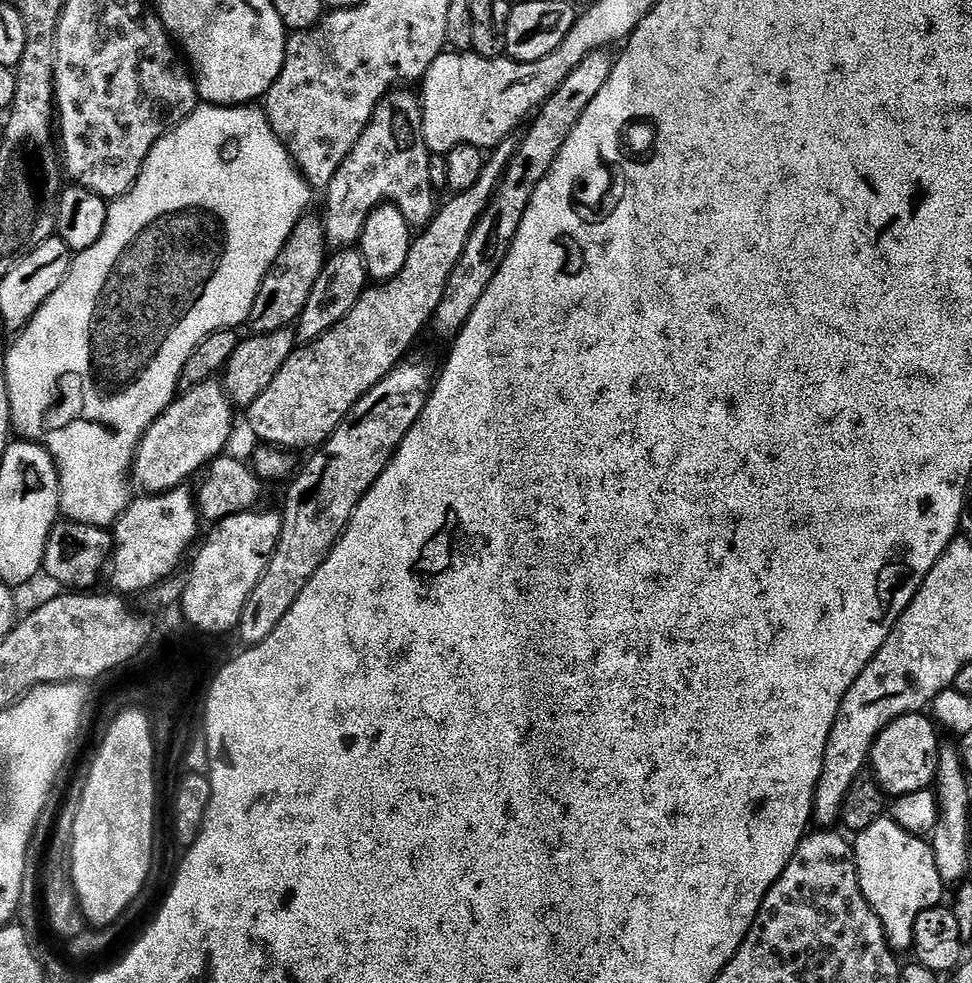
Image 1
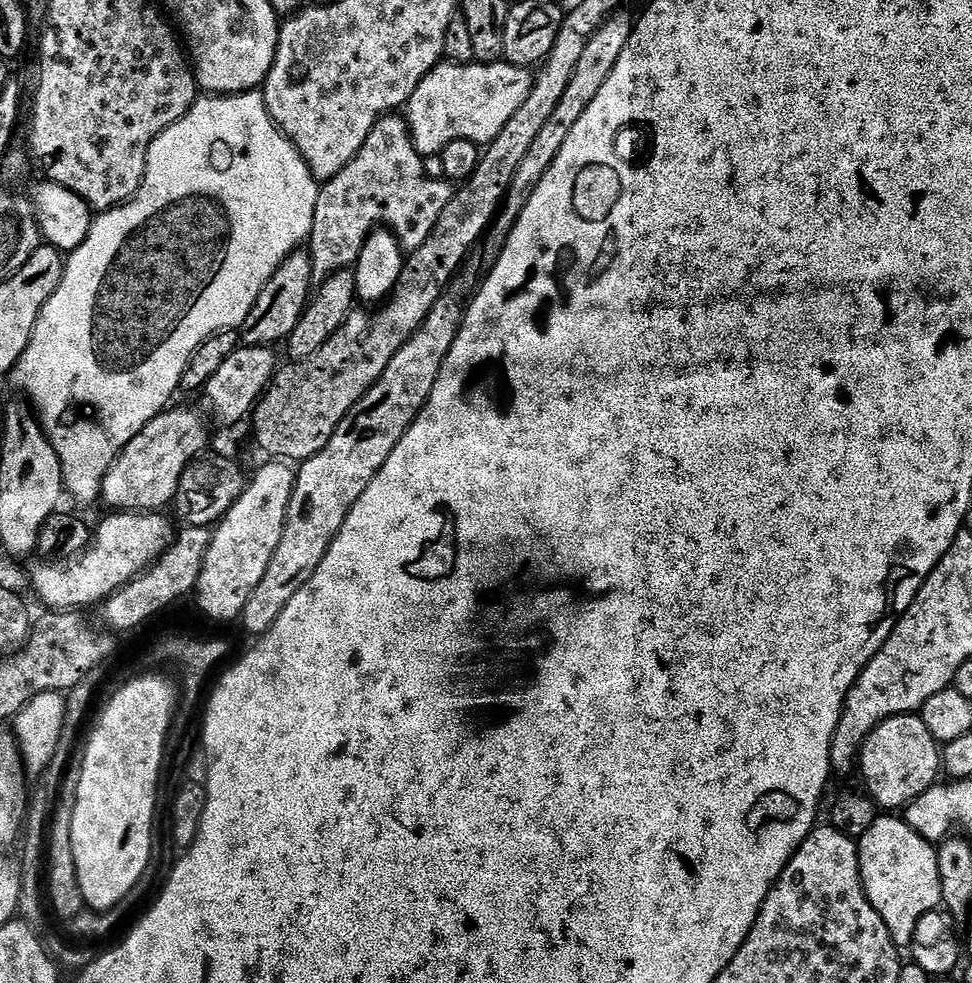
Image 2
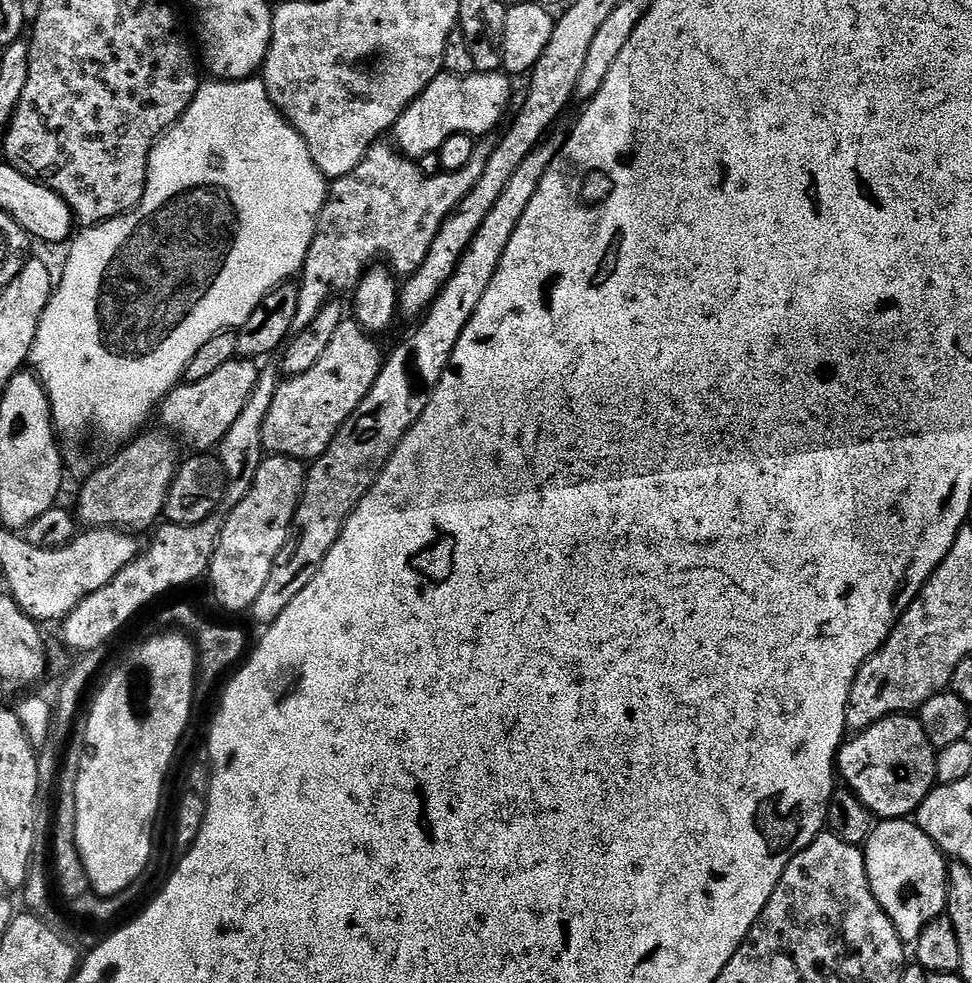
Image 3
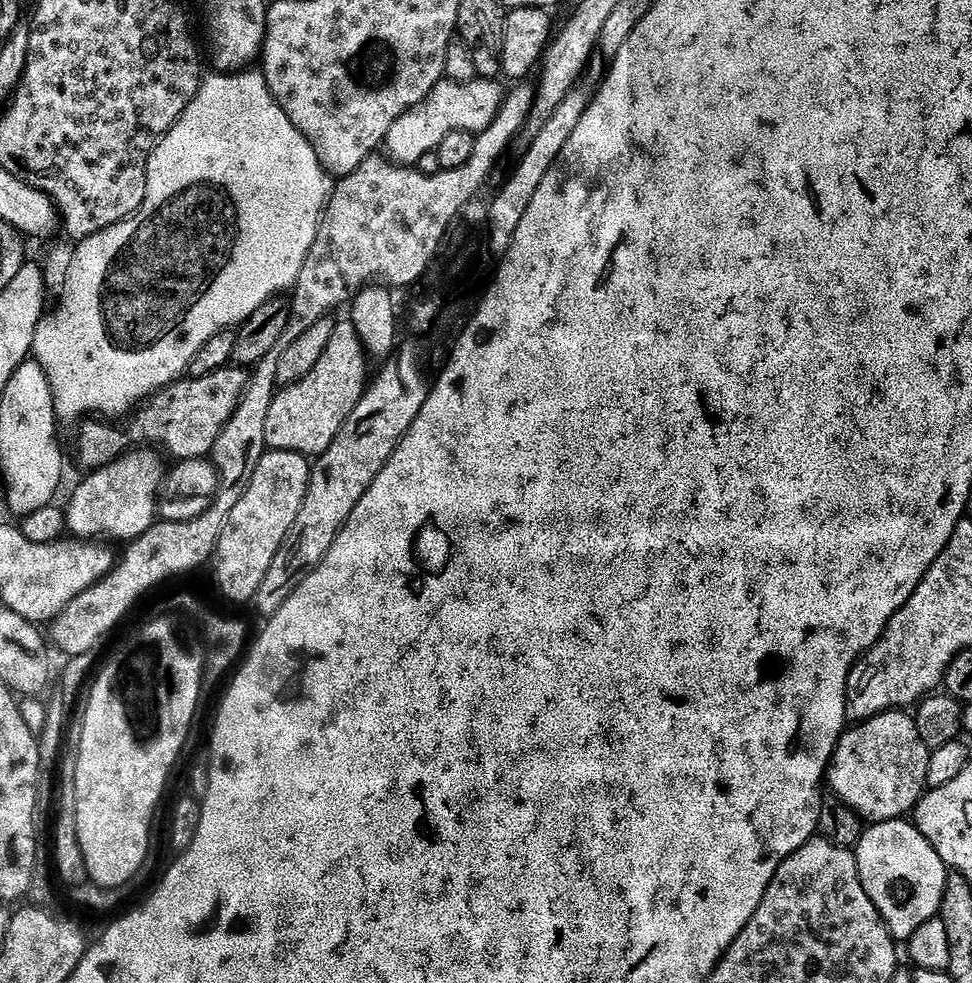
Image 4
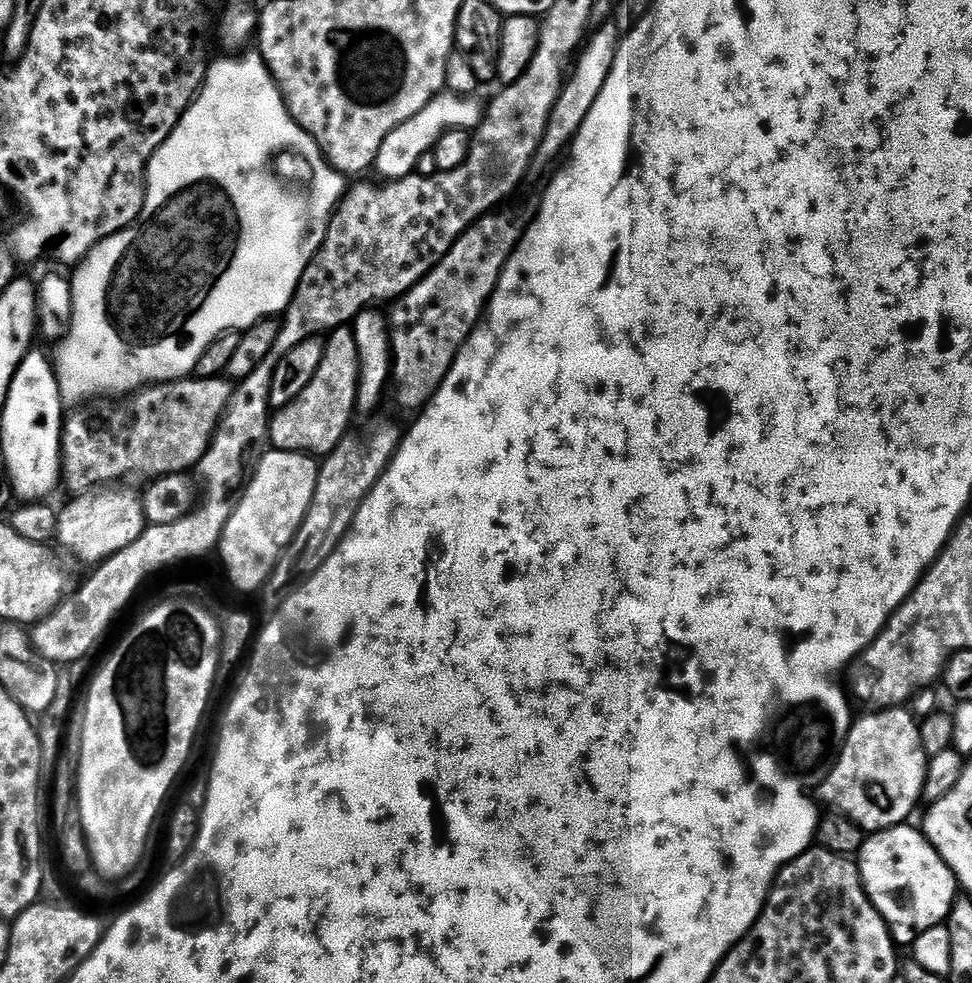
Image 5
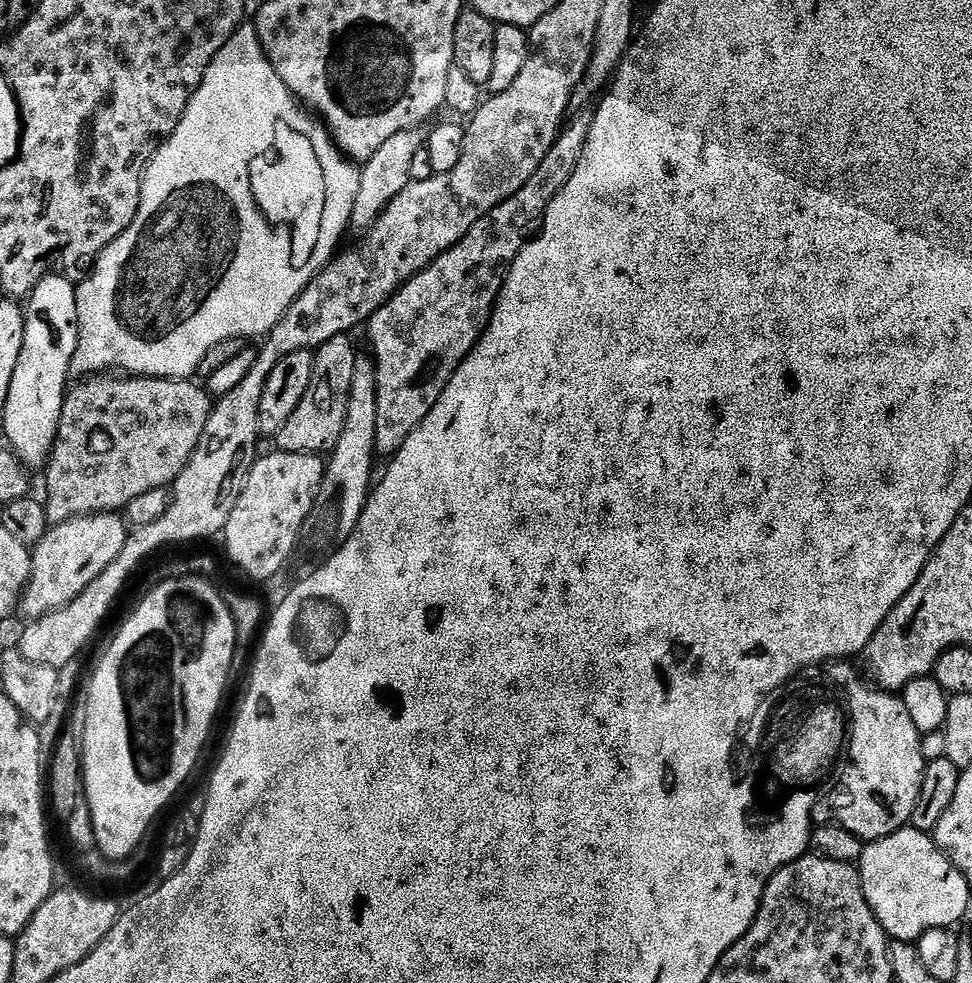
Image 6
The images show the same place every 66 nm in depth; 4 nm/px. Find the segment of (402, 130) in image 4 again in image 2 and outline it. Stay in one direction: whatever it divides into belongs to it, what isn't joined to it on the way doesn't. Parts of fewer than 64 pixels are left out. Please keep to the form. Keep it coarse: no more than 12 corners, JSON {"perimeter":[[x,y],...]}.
{"perimeter":[[441,62],[406,105],[412,145],[487,146],[534,76]]}

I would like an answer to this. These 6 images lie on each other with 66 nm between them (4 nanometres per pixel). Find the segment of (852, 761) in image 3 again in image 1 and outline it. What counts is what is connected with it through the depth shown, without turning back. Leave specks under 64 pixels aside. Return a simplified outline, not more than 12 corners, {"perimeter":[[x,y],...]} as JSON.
{"perimeter":[[919,712],[880,731],[870,768],[889,797],[933,787],[942,743]]}

